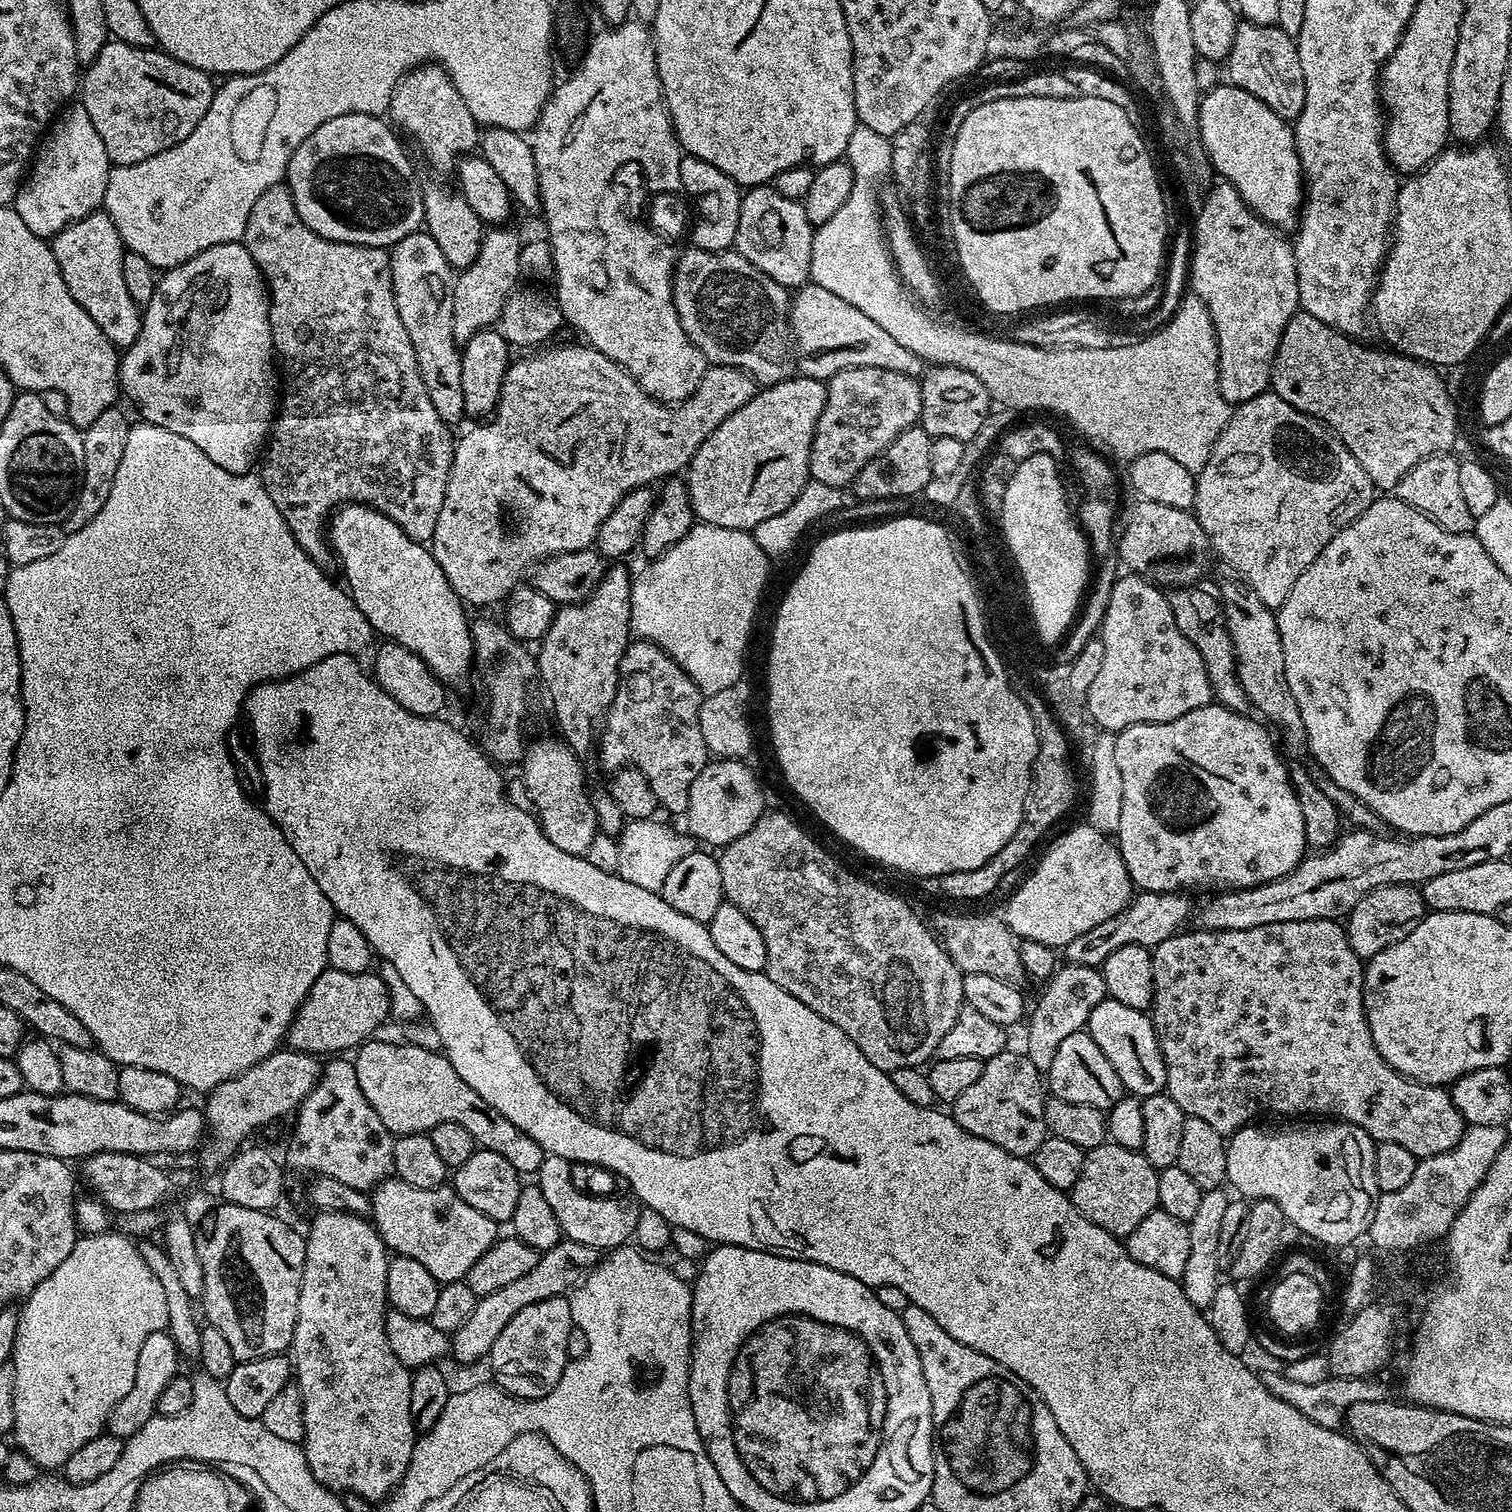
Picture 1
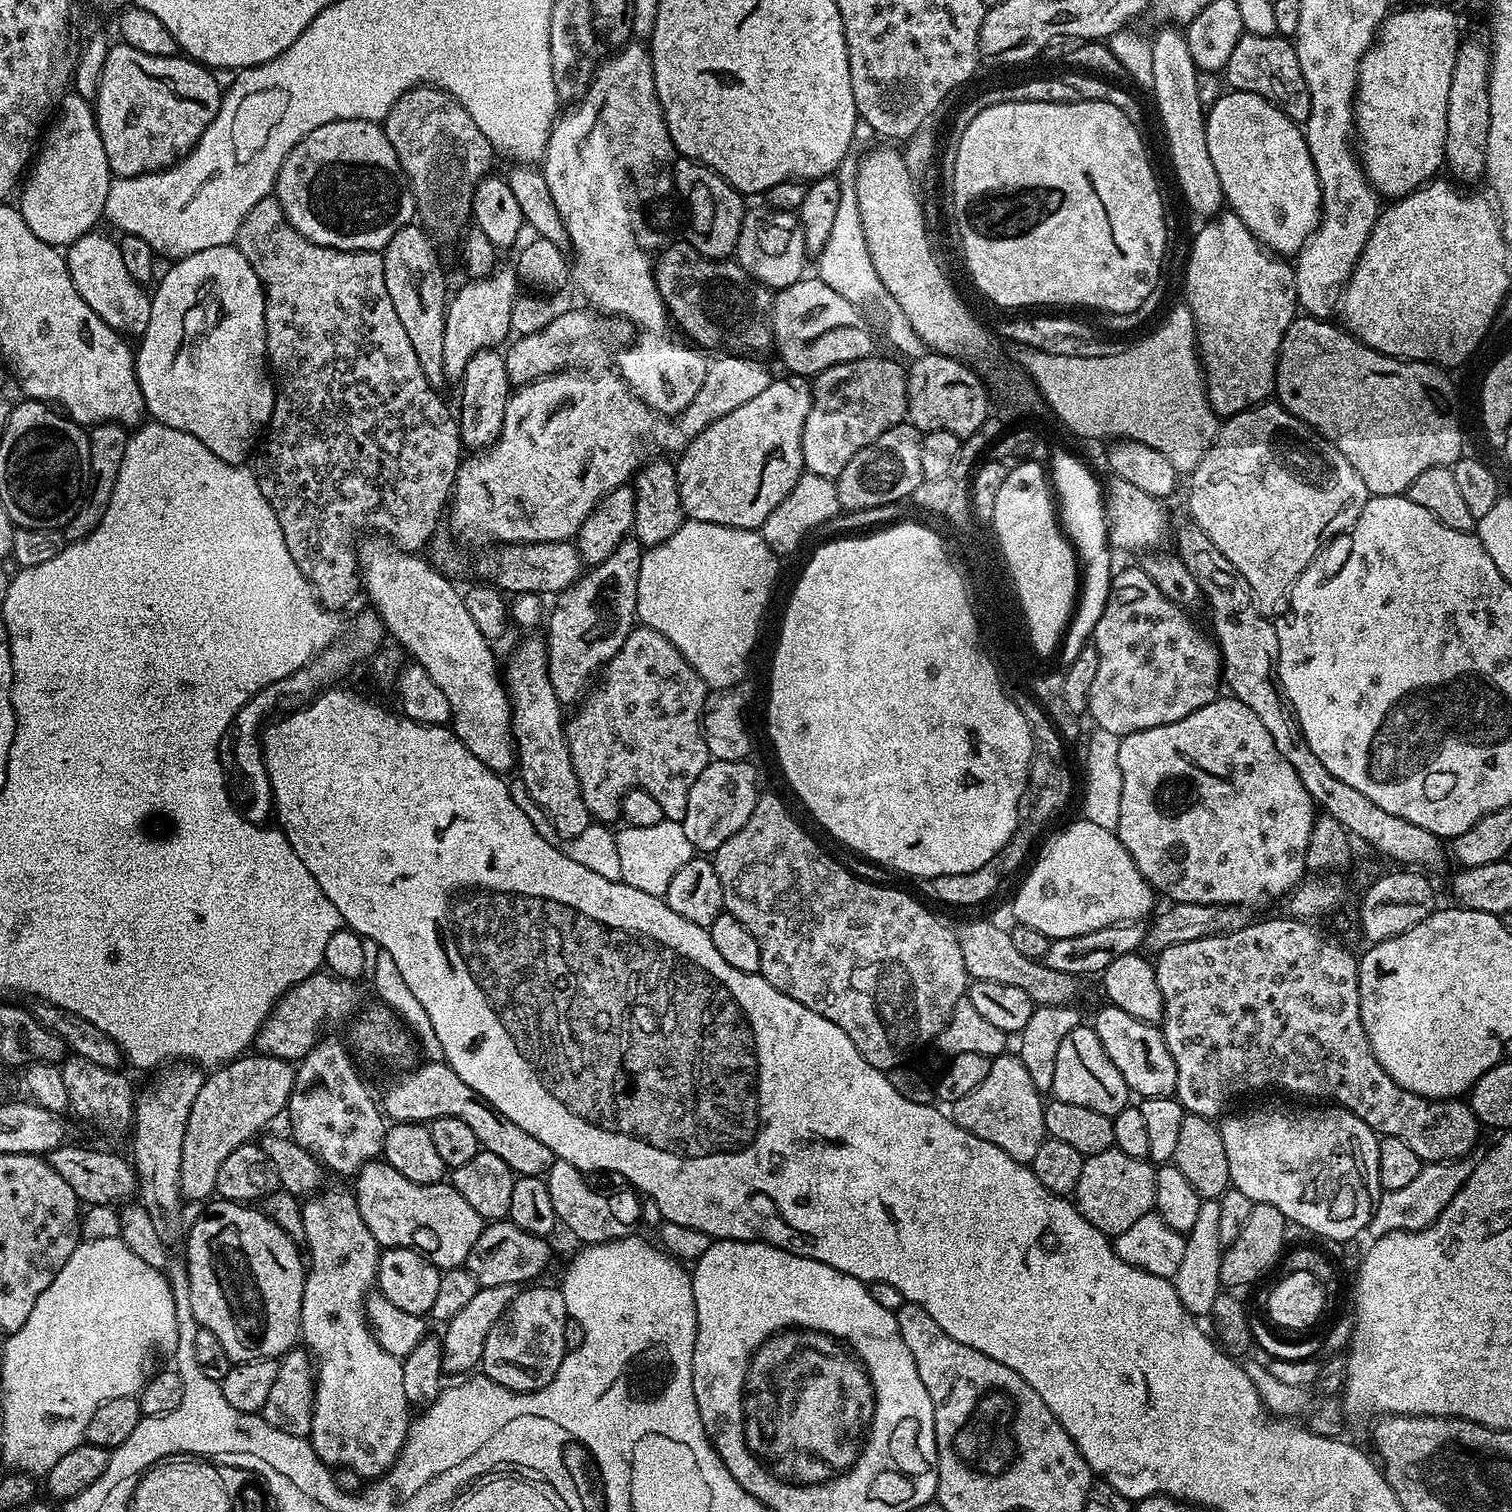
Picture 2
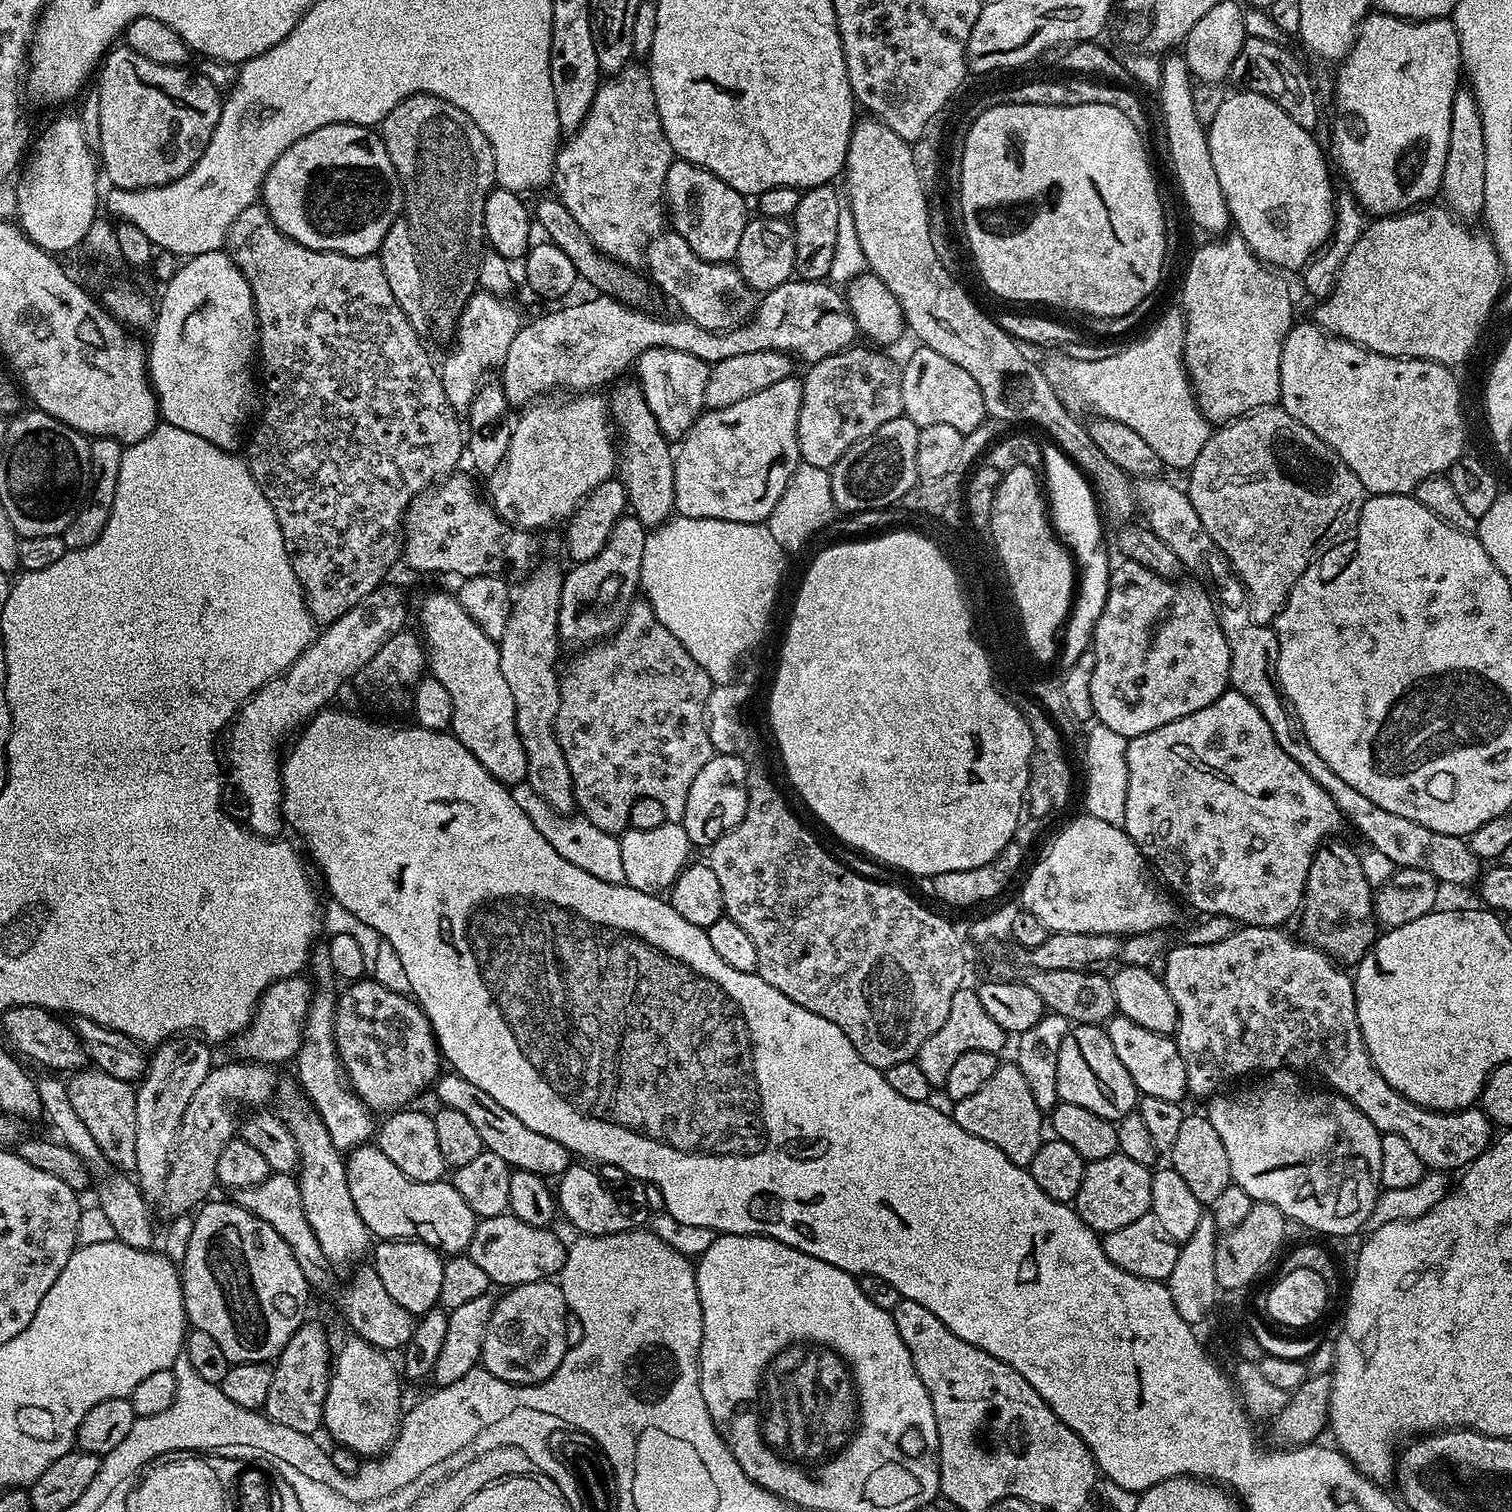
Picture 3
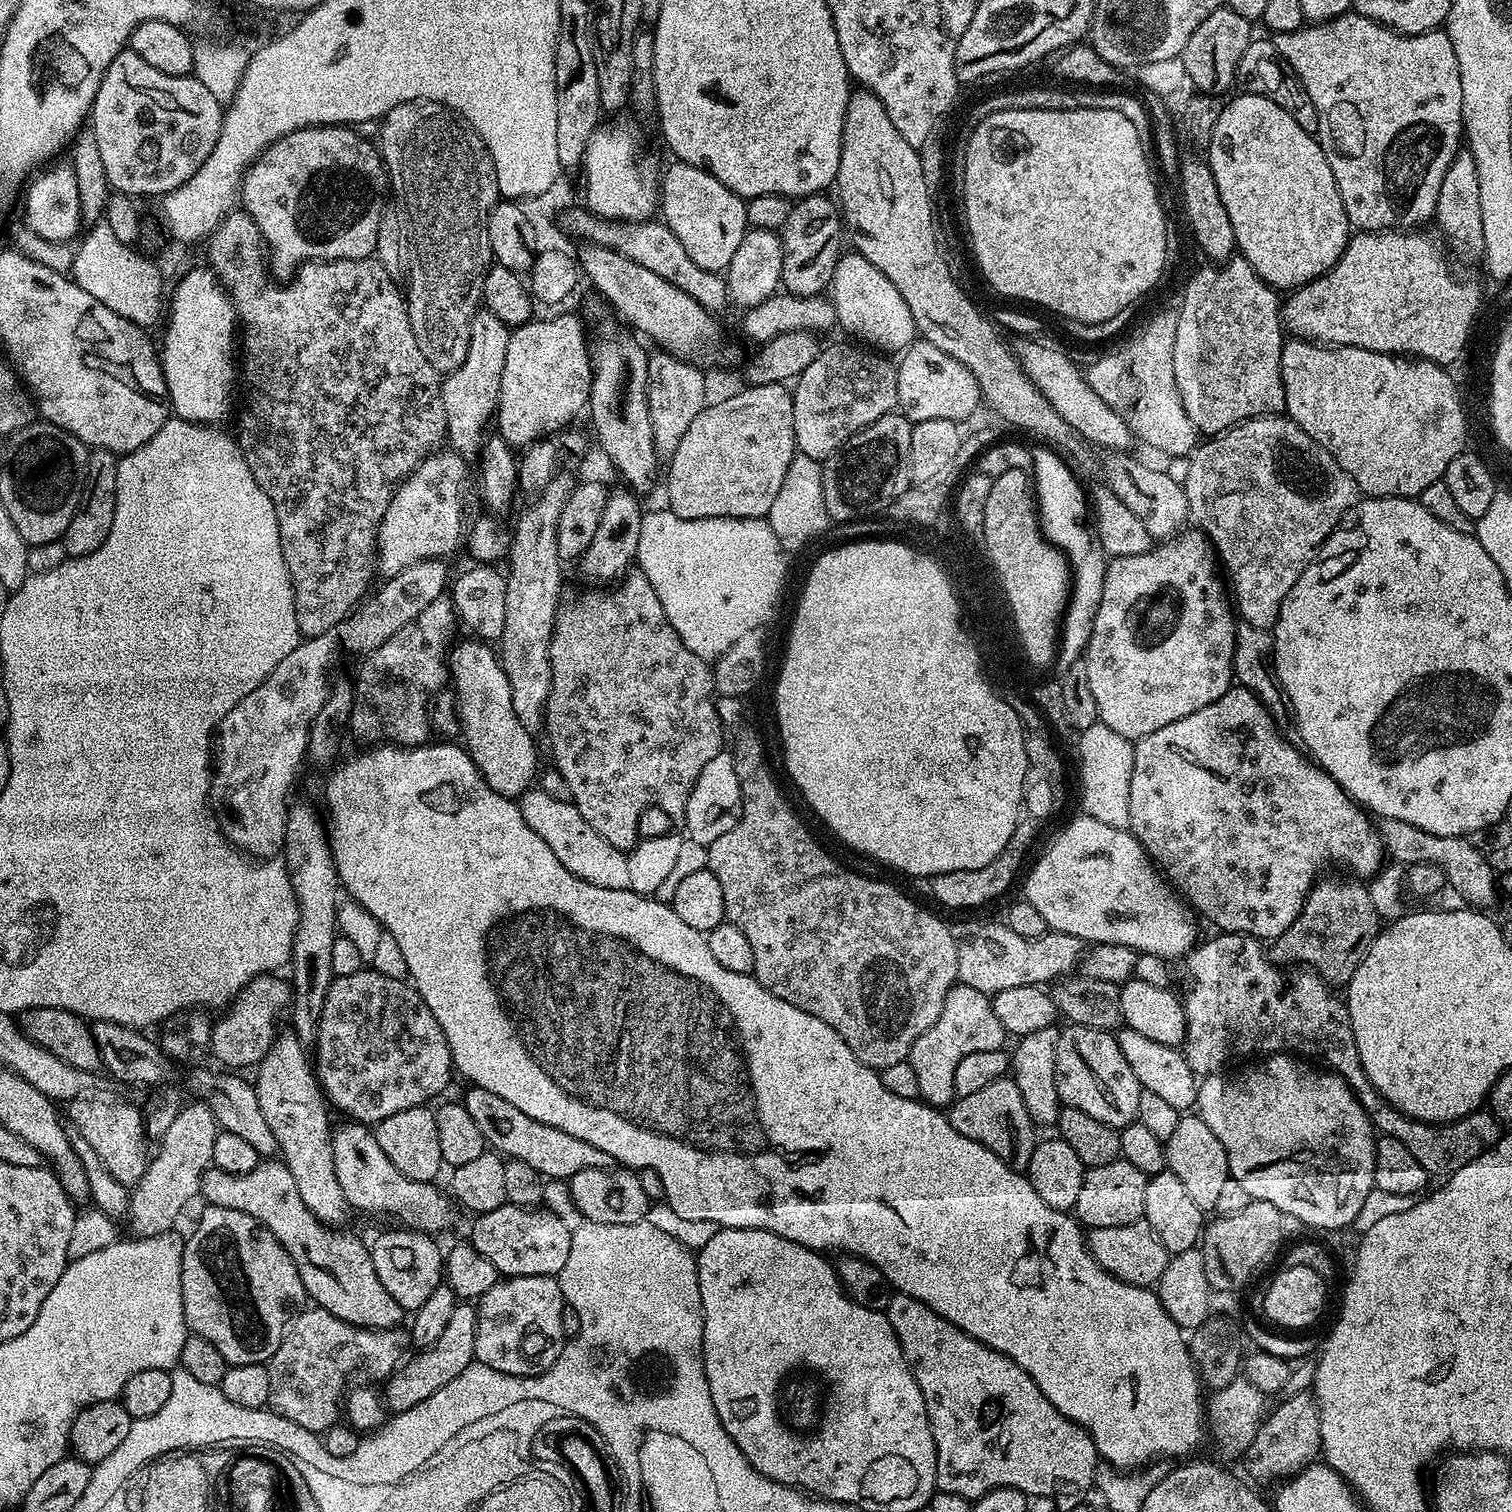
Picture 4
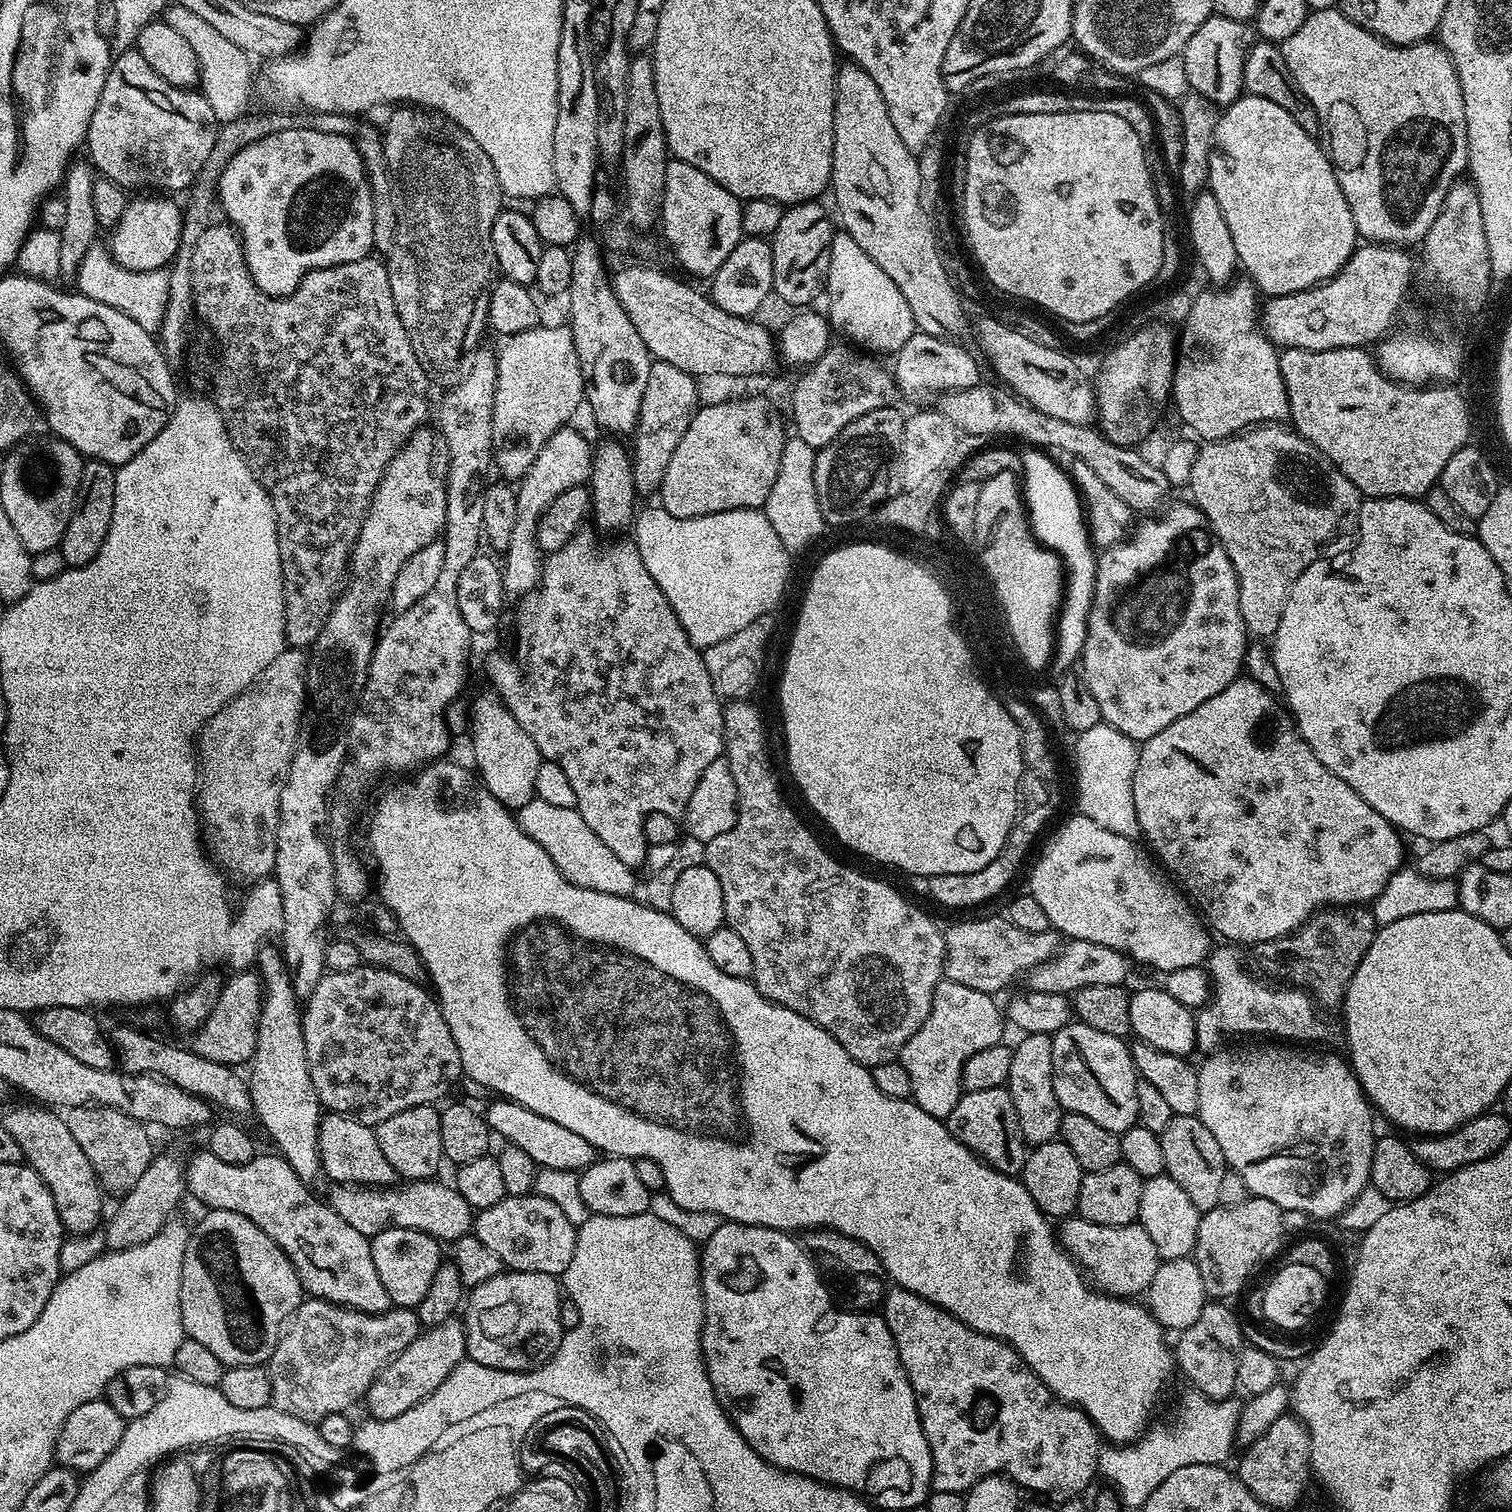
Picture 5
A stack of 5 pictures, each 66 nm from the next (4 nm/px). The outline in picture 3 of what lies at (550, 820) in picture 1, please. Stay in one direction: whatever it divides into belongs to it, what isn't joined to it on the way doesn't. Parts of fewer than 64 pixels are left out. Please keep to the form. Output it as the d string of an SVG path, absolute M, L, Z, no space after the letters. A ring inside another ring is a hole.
M539 564L517 583L520 585L515 585L510 622L506 622L506 631L498 642L500 665L510 686L510 695L514 697L518 738L522 738L522 750L526 750L526 782L556 812L568 814L576 808L576 795L570 766L566 766L566 754L562 754L562 746L556 740L556 715L560 705L556 659L562 649L558 610L564 572L556 564Z

